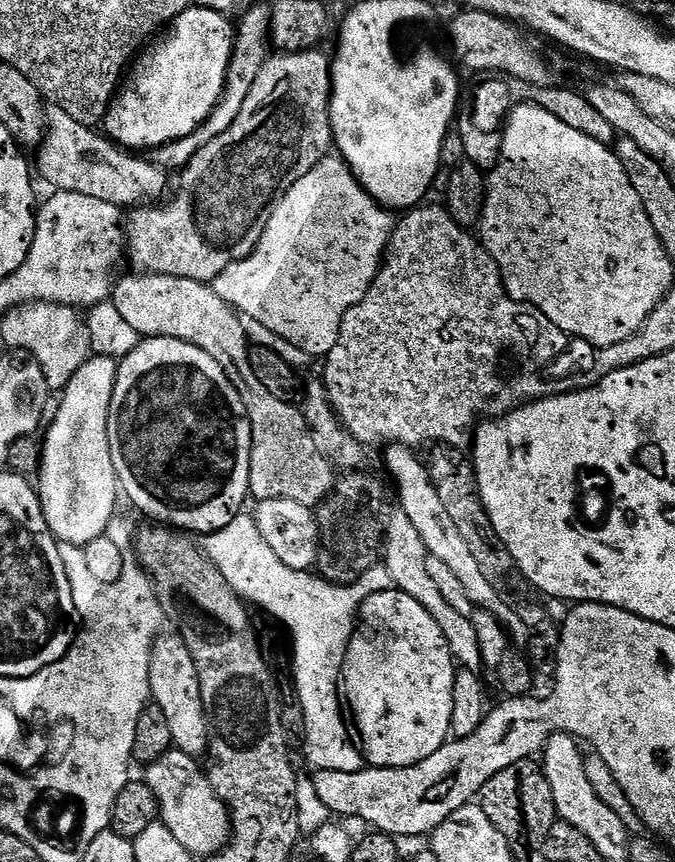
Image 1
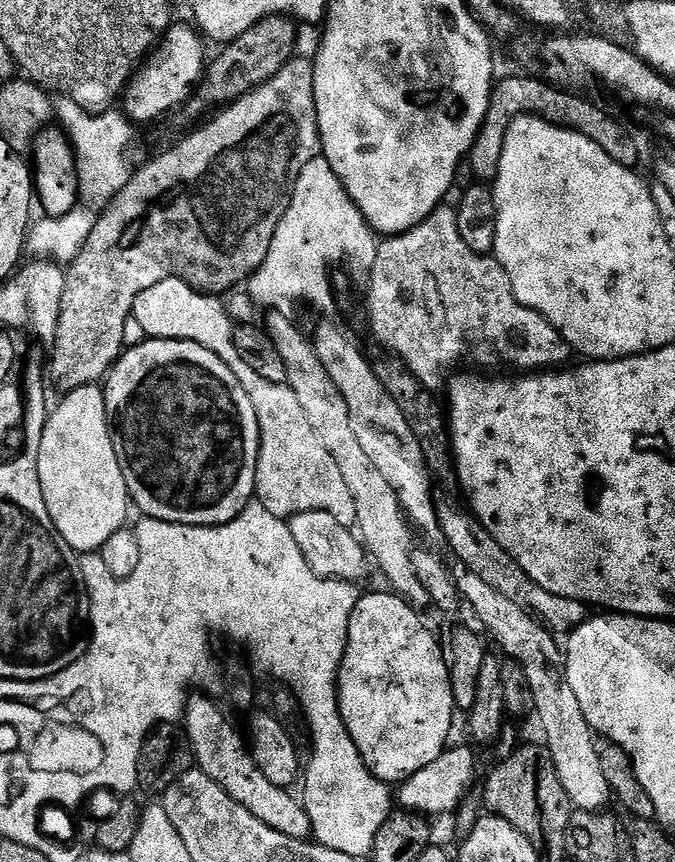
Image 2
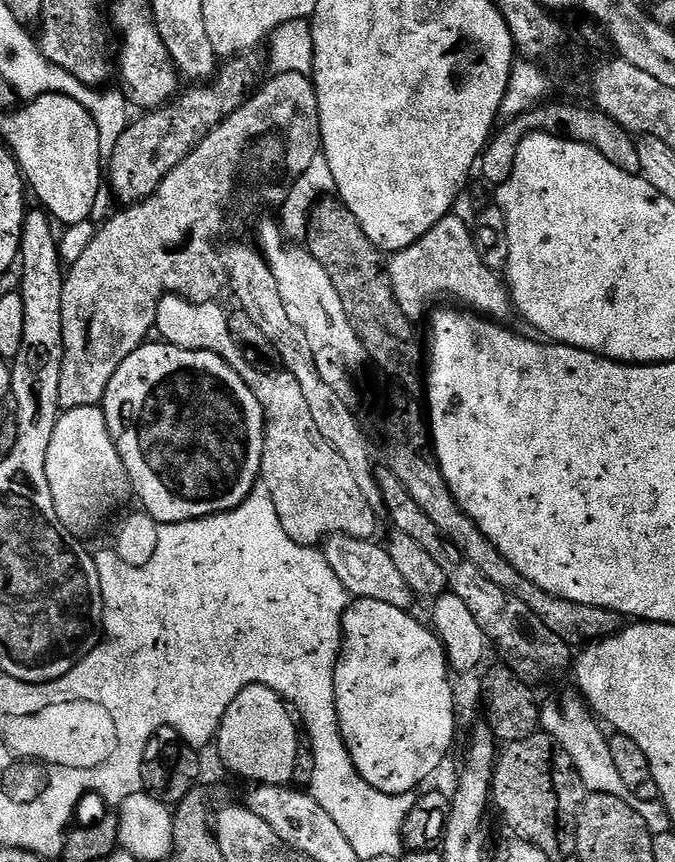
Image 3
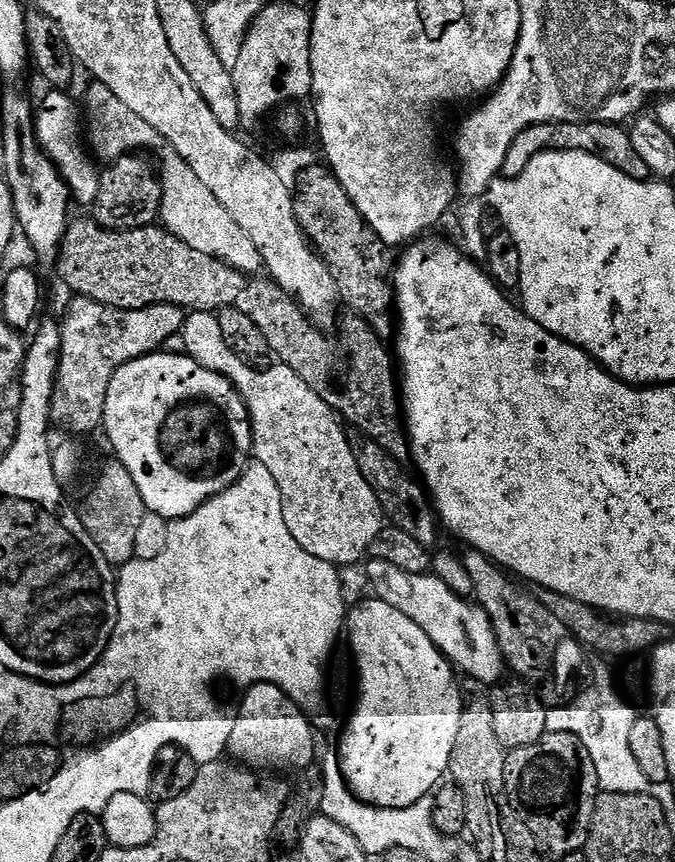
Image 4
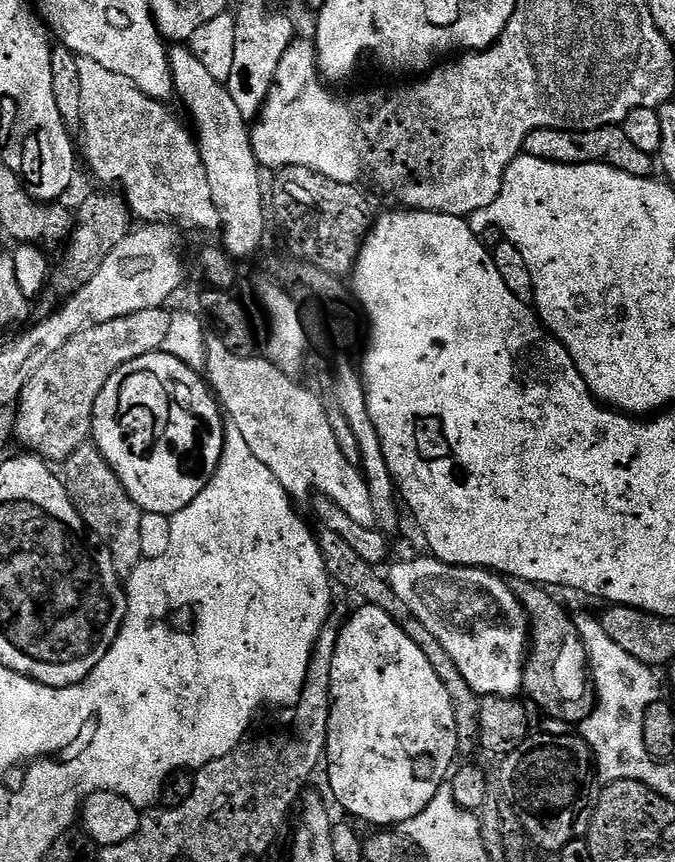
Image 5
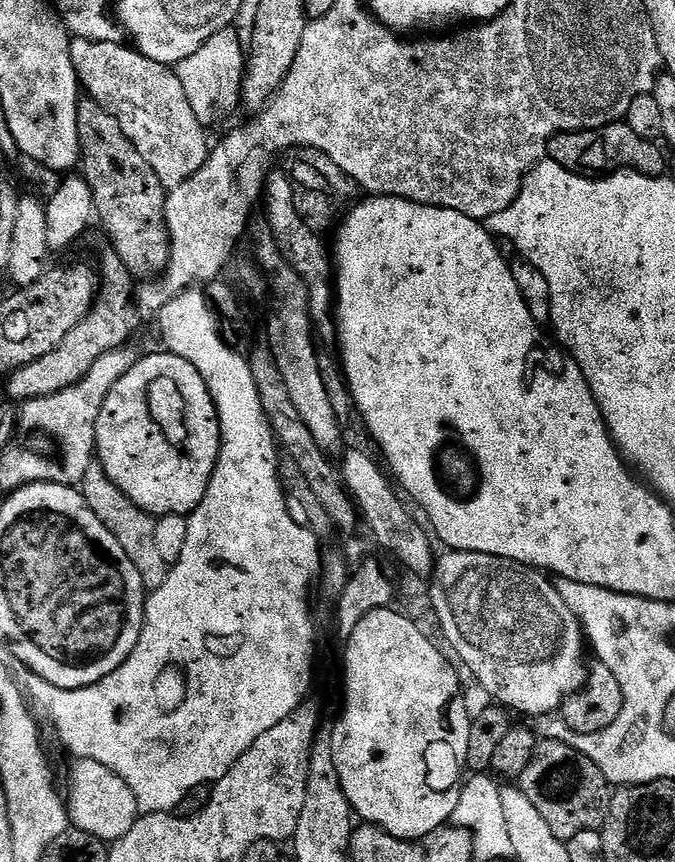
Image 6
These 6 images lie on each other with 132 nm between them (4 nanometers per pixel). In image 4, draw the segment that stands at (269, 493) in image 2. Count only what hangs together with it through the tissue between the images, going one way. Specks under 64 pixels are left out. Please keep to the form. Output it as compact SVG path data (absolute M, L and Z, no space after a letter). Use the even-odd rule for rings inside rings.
M192 312L185 319L182 329L184 352L197 360L206 370L214 370L222 374L238 390L242 402L246 402L248 417L252 423L252 450L255 463L266 466L270 470L274 482L278 482L278 490L282 490L282 518L286 518L286 530L294 534L294 542L302 546L314 558L322 558L322 562L343 566L356 564L365 559L366 551L371 549L374 538L380 536L386 526L381 503L374 495L374 490L362 478L358 470L358 462L354 462L354 454L350 450L348 432L334 409L326 406L302 378L286 365L276 362L271 368L252 368L230 346L226 346L226 338L222 338L222 326L219 315L211 312Z

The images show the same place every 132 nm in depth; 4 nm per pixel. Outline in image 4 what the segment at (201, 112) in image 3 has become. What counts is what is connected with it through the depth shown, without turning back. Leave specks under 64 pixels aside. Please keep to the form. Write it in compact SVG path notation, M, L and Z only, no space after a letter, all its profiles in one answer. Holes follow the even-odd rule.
M140 154L123 156L111 161L101 171L98 198L95 204L91 205L90 212L96 223L101 224L103 228L125 232L131 228L146 228L159 221L164 191L153 161L151 164L142 157Z

